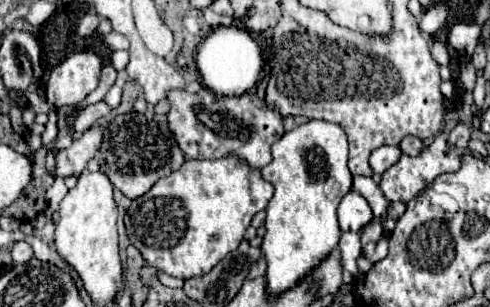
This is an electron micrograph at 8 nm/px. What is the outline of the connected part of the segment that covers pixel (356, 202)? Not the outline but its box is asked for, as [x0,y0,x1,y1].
[338,189,374,233]

